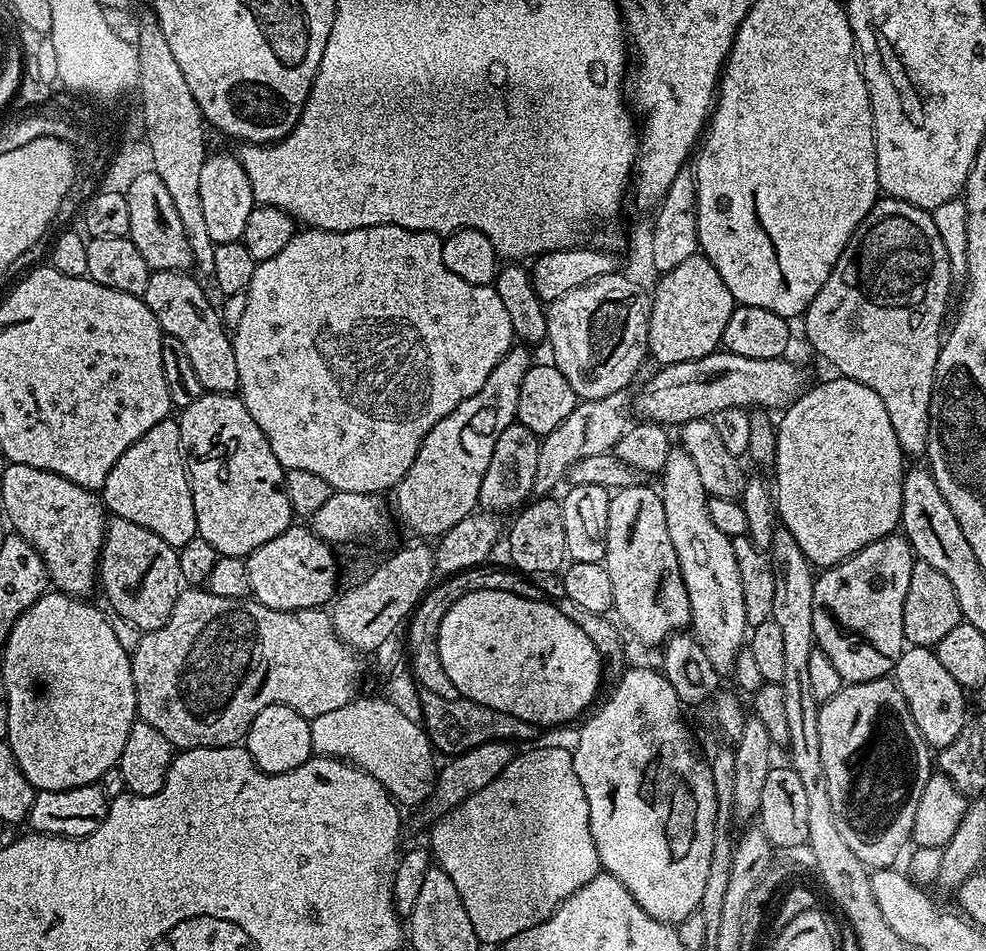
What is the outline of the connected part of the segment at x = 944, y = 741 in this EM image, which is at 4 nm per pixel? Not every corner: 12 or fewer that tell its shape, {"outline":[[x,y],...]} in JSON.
{"outline":[[905,647],[894,679],[929,749],[970,715],[932,648]]}

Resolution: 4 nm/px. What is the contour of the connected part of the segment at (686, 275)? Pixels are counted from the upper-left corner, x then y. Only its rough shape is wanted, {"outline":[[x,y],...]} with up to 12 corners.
{"outline":[[702,254],[651,293],[648,356],[663,366],[721,347],[738,307]]}

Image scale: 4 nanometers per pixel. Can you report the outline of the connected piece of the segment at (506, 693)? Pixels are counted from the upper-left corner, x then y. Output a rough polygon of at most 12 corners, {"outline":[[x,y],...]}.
{"outline":[[474,590],[438,628],[463,699],[541,729],[606,671],[544,598]]}

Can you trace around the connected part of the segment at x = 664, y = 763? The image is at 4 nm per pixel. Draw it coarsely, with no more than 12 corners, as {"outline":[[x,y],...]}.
{"outline":[[663,671],[571,749],[600,867],[650,918],[699,909],[716,795]]}

